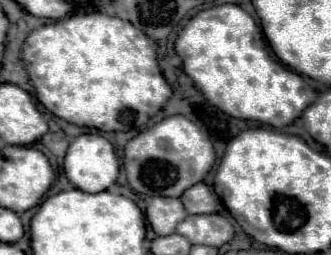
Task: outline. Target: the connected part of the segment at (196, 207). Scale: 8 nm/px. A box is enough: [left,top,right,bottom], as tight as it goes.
[181,182,215,214]

